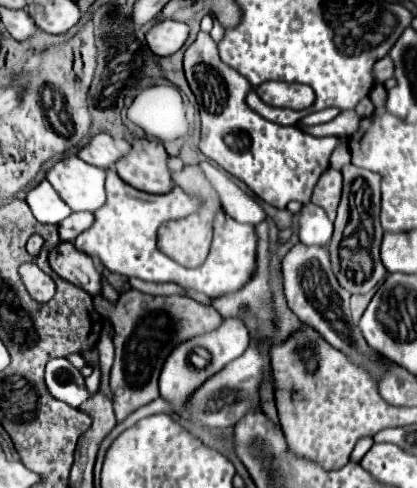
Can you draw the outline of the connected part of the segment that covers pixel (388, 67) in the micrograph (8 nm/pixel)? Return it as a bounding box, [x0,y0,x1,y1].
[372,56,394,84]

